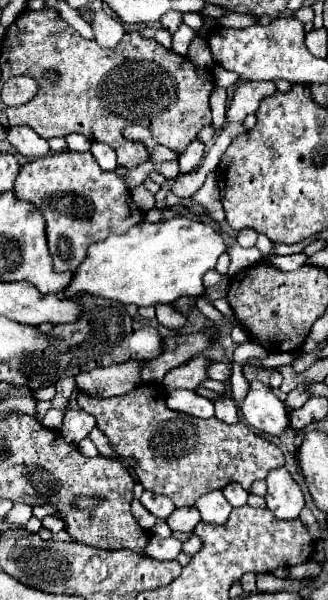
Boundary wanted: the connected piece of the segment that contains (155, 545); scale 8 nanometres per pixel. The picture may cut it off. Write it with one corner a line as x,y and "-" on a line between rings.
150,536
150,542
146,546
146,554
154,560
174,560
182,552
182,542
176,538
158,538

